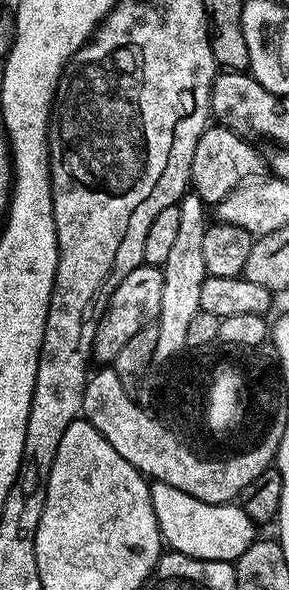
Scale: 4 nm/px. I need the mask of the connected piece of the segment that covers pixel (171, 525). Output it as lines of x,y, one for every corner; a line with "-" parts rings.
154,481
150,484
150,502
153,503
154,515
157,517
159,533
164,542
177,553
189,555
191,558
205,559
206,561
230,561
235,562
257,539
257,526
247,515
242,506
235,503
209,504
204,500
196,499
177,487
171,487
167,483

